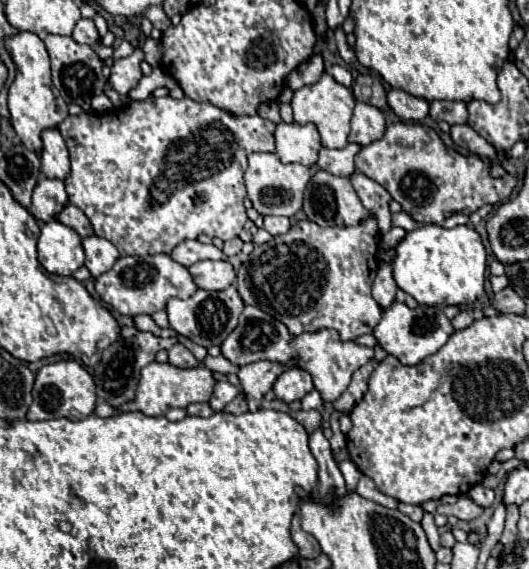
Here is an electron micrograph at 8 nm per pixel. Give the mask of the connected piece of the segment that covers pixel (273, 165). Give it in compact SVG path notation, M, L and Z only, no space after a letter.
M250 154L248 156L248 170L244 172L248 198L252 200L254 210L260 216L286 216L292 218L302 210L304 190L310 182L310 170L302 164L282 164L276 154Z

